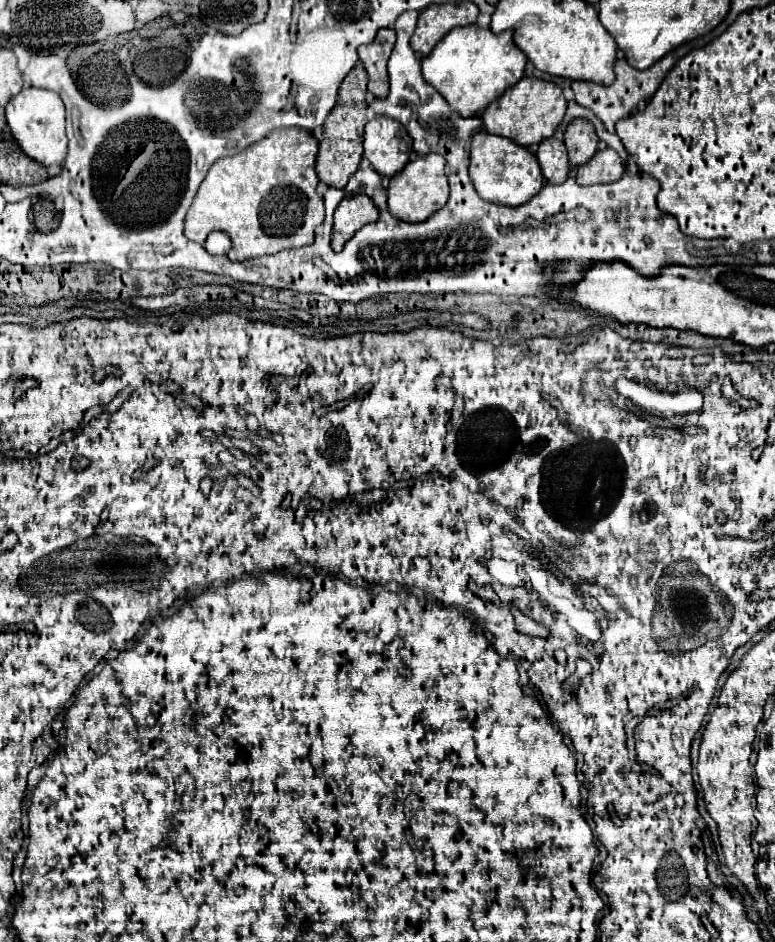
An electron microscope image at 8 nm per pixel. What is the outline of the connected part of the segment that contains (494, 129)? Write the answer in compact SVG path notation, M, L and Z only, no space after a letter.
M522 77L500 99L496 99L486 107L482 121L488 133L506 137L524 147L532 147L554 135L556 127L564 119L564 113L566 113L566 99L556 83L542 81L536 77Z

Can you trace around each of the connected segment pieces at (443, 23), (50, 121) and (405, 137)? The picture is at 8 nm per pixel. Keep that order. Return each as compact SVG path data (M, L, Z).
M470 1L430 5L418 17L418 25L410 39L410 47L422 57L426 57L450 29L474 25L478 13L478 7Z
M26 87L6 105L6 121L20 149L44 167L62 165L68 151L68 139L64 133L64 103L58 93L48 89Z
M376 115L366 125L364 155L382 177L394 177L410 161L412 139L404 125L394 119Z

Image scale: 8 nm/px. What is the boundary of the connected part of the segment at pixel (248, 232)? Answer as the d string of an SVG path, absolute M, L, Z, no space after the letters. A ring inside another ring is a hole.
M288 127L272 131L238 155L218 159L184 217L184 235L202 245L210 231L224 231L232 241L226 253L230 261L310 245L314 229L324 221L324 199L316 193L316 153L318 141L308 131Z

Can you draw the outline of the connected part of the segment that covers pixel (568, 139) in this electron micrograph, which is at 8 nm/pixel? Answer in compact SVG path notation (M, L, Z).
M574 119L564 135L564 145L568 149L570 165L578 167L592 159L592 155L598 149L598 135L594 131L594 125L588 119Z

